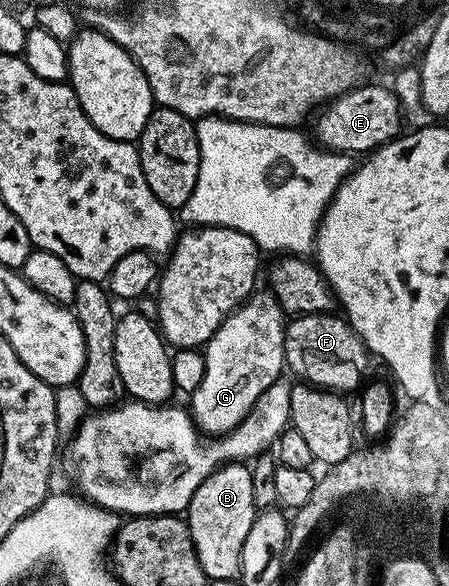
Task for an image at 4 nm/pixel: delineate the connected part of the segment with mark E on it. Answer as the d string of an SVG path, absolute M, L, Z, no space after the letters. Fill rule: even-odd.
M364 84L342 94L320 109L314 119L316 141L336 153L360 154L378 149L399 136L403 125L402 106L390 87Z

